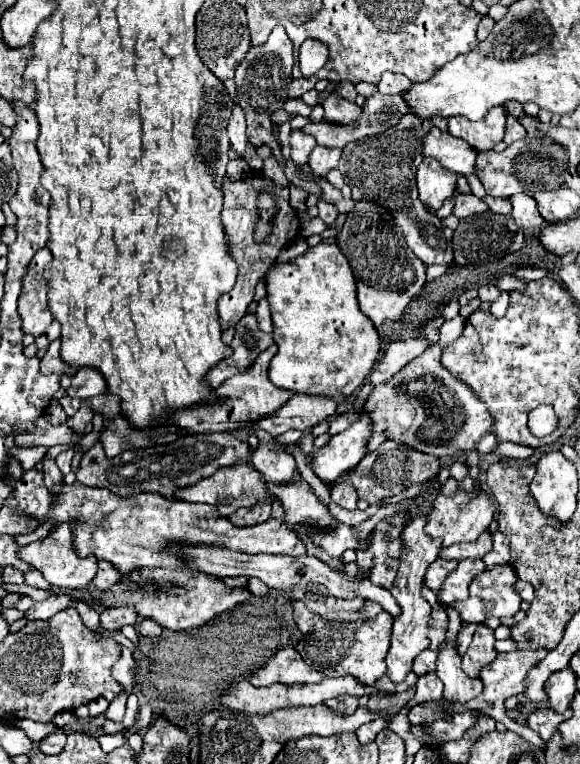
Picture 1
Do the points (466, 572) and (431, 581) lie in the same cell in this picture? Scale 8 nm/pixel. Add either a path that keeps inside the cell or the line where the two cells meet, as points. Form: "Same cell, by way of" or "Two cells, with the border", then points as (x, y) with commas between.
Two cells, with the border (437, 593), (440, 591), (441, 585), (444, 585), (444, 580), (448, 578), (449, 573), (453, 572), (453, 569), (457, 568), (458, 562)

